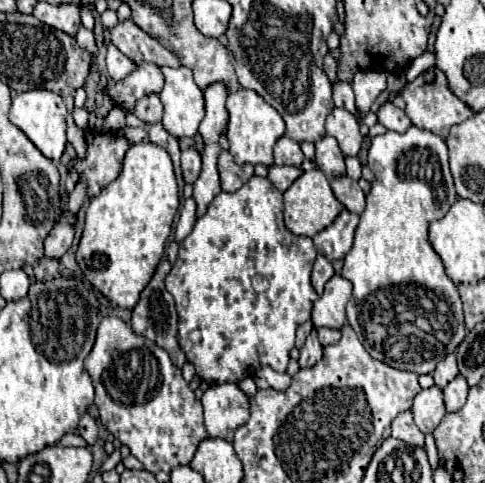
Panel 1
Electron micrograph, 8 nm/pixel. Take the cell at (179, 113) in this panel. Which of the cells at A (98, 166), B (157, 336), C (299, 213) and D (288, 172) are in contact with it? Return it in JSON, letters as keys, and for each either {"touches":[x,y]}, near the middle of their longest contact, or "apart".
{"A":"apart","B":"apart","C":"apart","D":"apart"}

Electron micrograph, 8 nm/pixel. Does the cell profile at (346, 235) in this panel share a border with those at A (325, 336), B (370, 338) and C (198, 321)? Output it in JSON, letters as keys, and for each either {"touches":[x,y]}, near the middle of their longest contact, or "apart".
{"A":"apart","B":{"touches":[353,239]},"C":{"touches":[314,245]}}

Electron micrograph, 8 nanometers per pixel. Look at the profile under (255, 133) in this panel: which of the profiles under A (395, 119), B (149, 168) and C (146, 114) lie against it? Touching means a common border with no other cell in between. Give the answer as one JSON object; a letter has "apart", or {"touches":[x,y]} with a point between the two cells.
{"A":"apart","B":"apart","C":"apart"}

